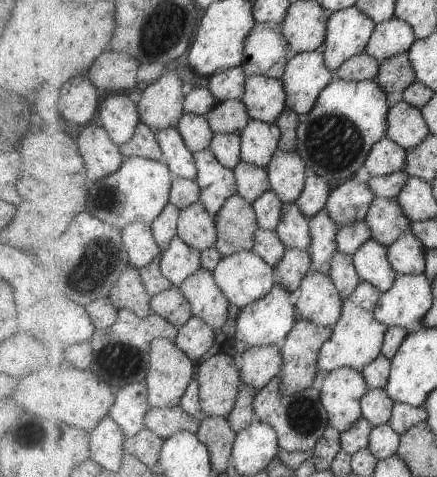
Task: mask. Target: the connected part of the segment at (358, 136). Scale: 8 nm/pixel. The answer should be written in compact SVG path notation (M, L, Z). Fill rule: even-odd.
M401 53L381 63L376 80L345 82L334 79L317 99L315 108L302 117L297 128L297 150L307 162L307 174L324 176L334 190L352 179L365 164L373 146L387 137L389 130L389 100L387 93L403 92L416 81L409 54Z

